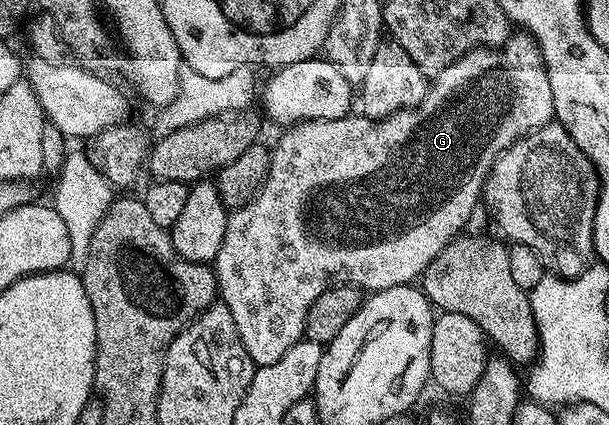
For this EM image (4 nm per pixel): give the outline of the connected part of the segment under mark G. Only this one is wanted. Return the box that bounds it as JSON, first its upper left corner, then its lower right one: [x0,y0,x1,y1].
[212,32,553,367]

